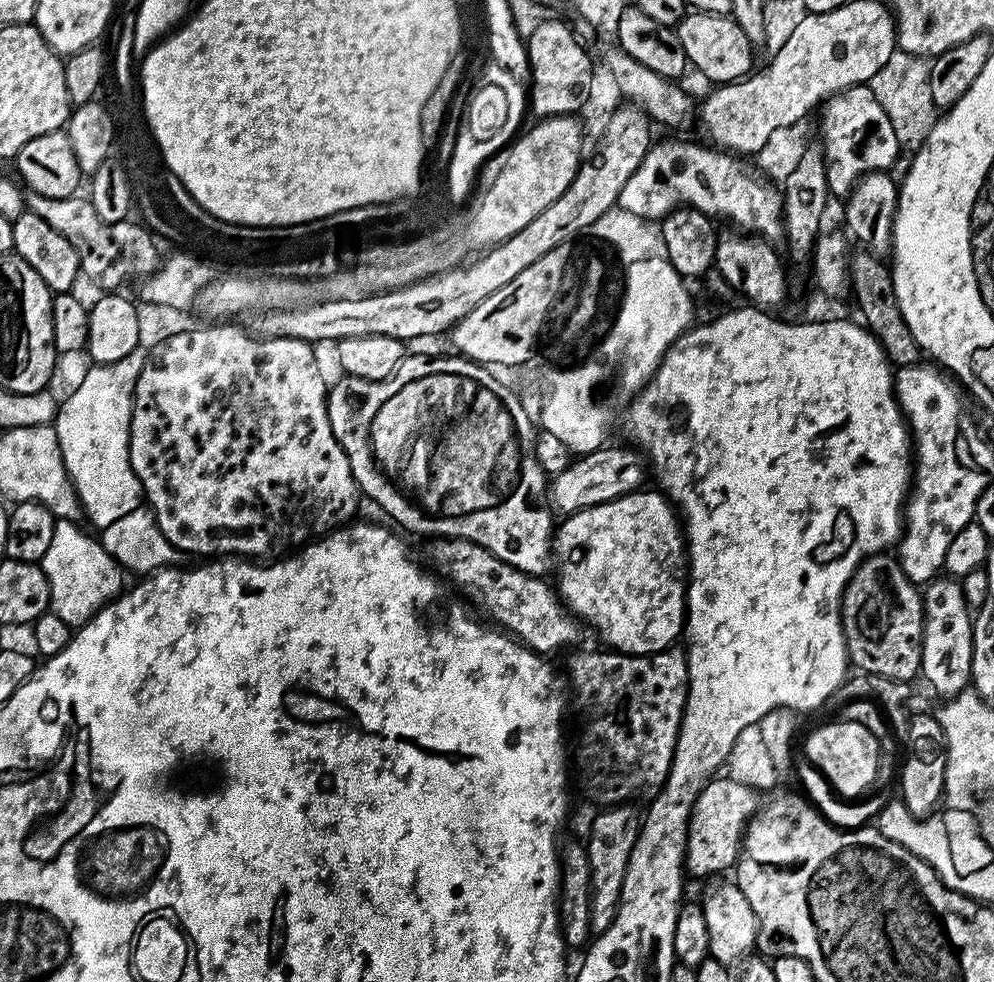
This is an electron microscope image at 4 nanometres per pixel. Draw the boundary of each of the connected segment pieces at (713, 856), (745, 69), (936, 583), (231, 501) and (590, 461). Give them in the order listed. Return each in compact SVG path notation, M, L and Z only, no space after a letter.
M713 778L698 794L688 823L688 853L684 856L687 875L716 876L733 867L742 851L744 830L762 804L759 791L727 778Z
M692 10L676 25L675 30L689 65L693 69L696 67L706 79L713 80L713 85L731 84L734 80L744 79L753 71L754 47L731 15L715 16L709 12Z
M937 578L923 589L922 595L924 634L920 642L919 675L928 679L940 698L956 696L969 687L972 679L973 609L968 607L960 580L956 578Z
M232 322L225 324L228 324L225 328L196 326L191 332L176 334L147 349L148 357L145 358L145 366L133 392L129 460L141 482L143 499L156 516L156 525L182 554L188 555L189 552L192 556L200 556L196 558L251 558L256 562L268 562L283 557L293 547L292 543L296 543L296 546L310 544L336 528L345 527L355 517L352 515L362 501L362 493L352 477L350 458L346 458L346 450L342 450L330 426L329 385L324 384L324 376L320 373L320 364L316 361L317 349L304 340L281 336L265 340L251 331L243 332L235 328Z
M605 446L585 456L576 456L562 474L551 477L547 495L549 505L557 513L571 514L637 491L643 485L640 483L644 480L644 472L646 476L646 460L635 447L627 447Z

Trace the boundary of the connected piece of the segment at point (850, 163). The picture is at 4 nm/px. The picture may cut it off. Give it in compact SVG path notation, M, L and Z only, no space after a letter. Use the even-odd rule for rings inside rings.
M856 84L845 92L837 92L823 101L818 115L818 140L824 150L826 182L833 197L847 197L848 191L866 174L889 171L893 167L891 164L902 154L901 144L890 126L886 110L882 108L878 98L874 96L874 90L868 84Z

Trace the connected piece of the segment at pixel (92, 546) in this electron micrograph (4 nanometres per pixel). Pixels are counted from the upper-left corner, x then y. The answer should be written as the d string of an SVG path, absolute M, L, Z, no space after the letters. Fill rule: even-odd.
M57 520L49 549L38 562L50 583L49 611L74 630L84 625L100 608L123 591L124 570L100 544L97 537L82 532L73 520Z

